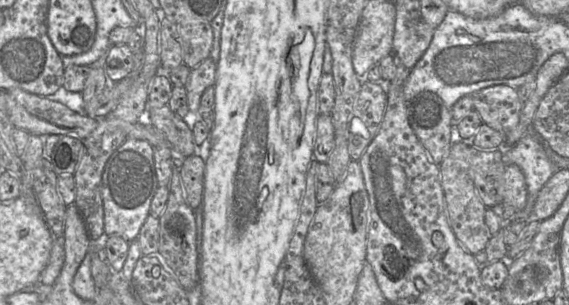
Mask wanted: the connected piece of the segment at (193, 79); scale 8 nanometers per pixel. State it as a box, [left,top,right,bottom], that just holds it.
[184,57,217,114]

